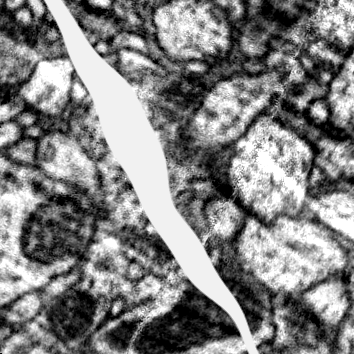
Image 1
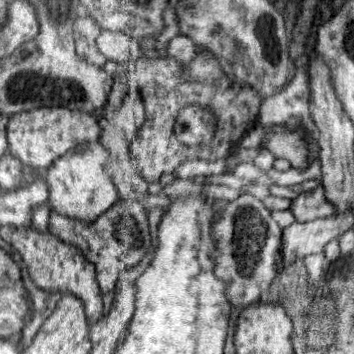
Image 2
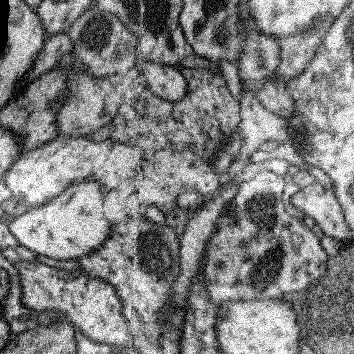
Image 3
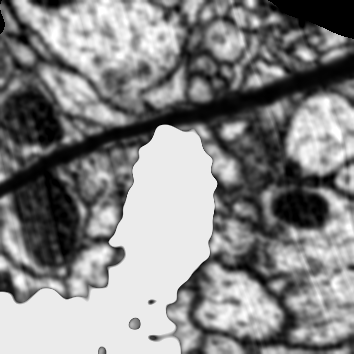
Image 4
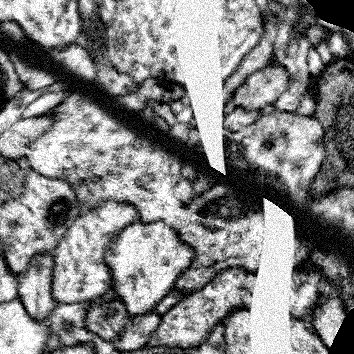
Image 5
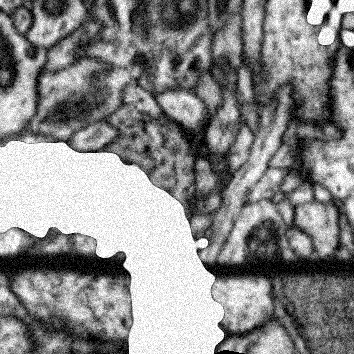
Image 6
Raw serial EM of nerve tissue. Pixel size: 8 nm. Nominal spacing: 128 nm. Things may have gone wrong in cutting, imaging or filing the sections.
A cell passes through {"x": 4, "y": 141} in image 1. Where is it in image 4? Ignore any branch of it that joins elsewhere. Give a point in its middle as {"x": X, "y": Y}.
{"x": 205, "y": 62}

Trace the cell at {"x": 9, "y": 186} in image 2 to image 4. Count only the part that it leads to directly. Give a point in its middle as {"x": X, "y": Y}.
{"x": 218, "y": 346}

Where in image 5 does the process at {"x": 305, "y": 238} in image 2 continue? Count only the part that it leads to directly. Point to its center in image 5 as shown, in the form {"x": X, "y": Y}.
{"x": 292, "y": 45}

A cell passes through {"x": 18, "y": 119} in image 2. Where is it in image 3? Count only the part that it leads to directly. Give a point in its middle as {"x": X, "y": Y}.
{"x": 41, "y": 176}

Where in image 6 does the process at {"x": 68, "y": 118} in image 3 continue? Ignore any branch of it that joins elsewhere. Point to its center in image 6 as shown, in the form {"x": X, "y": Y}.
{"x": 95, "y": 136}

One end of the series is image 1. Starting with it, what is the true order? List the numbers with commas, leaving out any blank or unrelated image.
1, 4, 6, 3, 5, 2

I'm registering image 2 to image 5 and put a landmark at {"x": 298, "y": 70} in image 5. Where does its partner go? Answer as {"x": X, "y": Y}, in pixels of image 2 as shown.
{"x": 344, "y": 224}

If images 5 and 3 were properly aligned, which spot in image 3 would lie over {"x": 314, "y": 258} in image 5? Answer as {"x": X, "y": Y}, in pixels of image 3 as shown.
{"x": 126, "y": 312}

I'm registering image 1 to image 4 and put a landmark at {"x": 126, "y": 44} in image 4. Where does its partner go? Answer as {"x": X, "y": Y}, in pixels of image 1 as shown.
{"x": 3, "y": 227}

